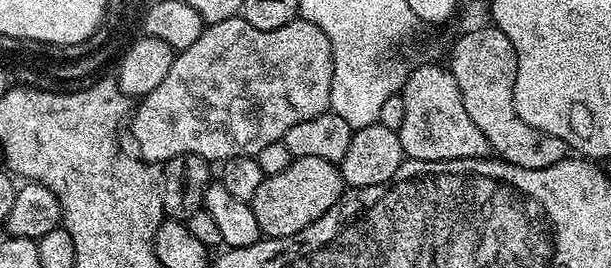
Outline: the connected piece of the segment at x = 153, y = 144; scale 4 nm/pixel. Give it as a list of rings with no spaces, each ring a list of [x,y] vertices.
[[[240,16],[232,20],[220,20],[220,24],[206,26],[202,31],[200,40],[196,40],[196,44],[177,51],[172,68],[168,68],[168,76],[164,76],[163,82],[157,88],[152,88],[152,92],[145,94],[137,105],[133,107],[132,113],[128,118],[128,126],[130,122],[130,138],[134,141],[135,148],[138,149],[136,151],[137,157],[141,161],[155,164],[165,164],[168,160],[185,154],[200,156],[204,161],[211,164],[221,164],[232,160],[236,156],[244,156],[245,158],[257,157],[260,150],[266,148],[268,144],[281,141],[289,127],[329,111],[332,76],[333,52],[328,36],[312,23],[297,18],[284,25],[283,28],[266,30],[252,28],[252,24],[248,24],[248,20],[244,20]]]

